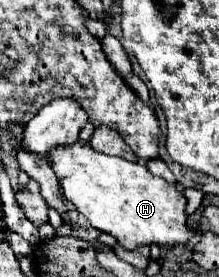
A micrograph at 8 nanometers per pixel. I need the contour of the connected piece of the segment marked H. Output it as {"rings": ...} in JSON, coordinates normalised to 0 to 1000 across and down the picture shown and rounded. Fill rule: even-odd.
{"rings":[[[402,513],[247,534],[219,556],[219,578],[265,635],[283,708],[329,729],[429,823],[511,845],[575,903],[639,881],[804,888],[858,874],[840,700],[758,650],[694,635],[648,585],[603,592],[557,570],[484,563],[420,542]]]}

